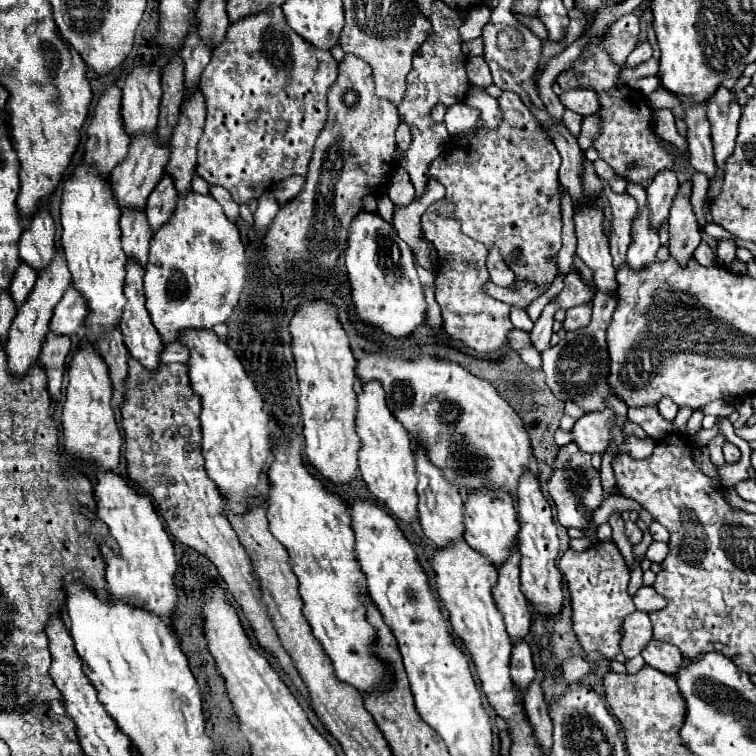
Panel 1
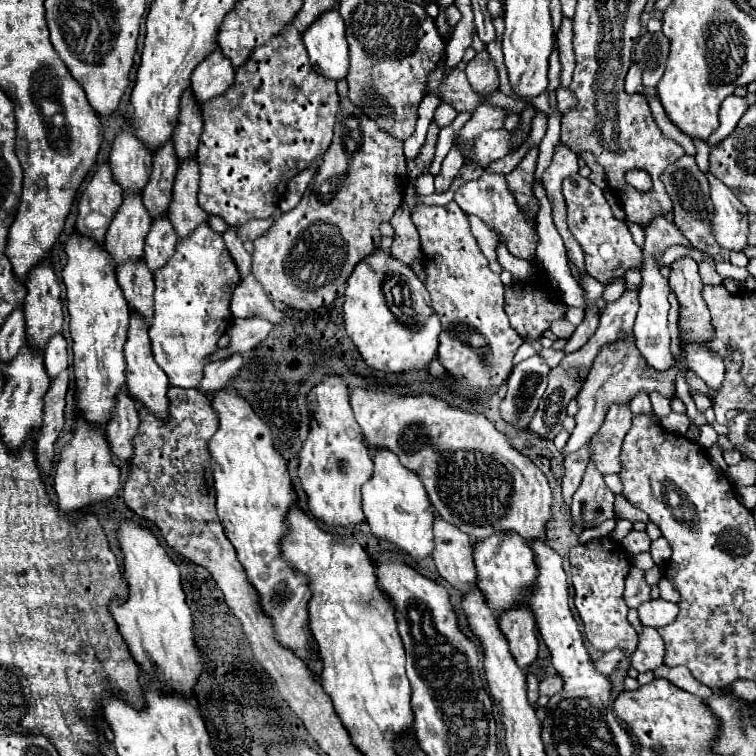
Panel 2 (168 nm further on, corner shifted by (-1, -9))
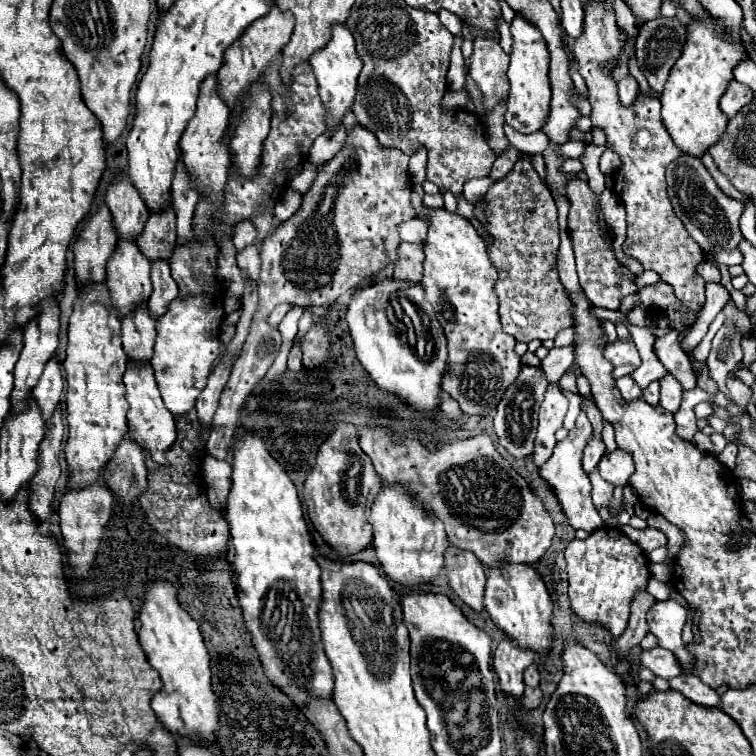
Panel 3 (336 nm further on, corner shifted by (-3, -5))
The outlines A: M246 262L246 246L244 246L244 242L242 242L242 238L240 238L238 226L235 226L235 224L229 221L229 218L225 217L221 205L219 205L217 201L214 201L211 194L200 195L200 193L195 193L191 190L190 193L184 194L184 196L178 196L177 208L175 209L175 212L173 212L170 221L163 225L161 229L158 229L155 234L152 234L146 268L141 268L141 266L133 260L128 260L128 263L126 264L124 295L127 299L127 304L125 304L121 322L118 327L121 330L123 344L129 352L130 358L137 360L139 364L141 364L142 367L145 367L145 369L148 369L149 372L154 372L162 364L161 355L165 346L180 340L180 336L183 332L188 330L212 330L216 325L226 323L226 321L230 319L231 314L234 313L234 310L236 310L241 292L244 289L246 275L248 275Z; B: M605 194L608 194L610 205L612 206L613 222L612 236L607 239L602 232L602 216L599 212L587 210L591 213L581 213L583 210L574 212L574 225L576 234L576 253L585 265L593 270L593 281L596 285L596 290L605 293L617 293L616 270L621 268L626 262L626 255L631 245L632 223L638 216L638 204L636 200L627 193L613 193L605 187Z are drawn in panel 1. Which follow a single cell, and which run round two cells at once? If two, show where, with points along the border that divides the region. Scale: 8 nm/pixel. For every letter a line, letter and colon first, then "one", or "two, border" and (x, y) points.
A: two, border (144, 268), (143, 295), (146, 311), (160, 341), (165, 345)
B: two, border (607, 239), (606, 242), (610, 252), (612, 267), (615, 270)

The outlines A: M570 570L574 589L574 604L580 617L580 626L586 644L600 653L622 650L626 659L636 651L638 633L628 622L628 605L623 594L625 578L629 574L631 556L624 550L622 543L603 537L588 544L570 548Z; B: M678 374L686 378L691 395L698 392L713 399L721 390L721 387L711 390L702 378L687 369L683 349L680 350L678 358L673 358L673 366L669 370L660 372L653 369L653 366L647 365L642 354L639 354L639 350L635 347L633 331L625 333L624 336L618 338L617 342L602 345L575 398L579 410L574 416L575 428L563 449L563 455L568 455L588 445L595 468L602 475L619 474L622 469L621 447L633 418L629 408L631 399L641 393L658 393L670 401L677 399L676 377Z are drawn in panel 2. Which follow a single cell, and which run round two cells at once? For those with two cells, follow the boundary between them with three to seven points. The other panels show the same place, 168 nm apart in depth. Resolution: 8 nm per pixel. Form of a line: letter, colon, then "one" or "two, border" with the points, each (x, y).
A: one
B: two, border (628, 405), (614, 403), (606, 411), (602, 423), (587, 444)

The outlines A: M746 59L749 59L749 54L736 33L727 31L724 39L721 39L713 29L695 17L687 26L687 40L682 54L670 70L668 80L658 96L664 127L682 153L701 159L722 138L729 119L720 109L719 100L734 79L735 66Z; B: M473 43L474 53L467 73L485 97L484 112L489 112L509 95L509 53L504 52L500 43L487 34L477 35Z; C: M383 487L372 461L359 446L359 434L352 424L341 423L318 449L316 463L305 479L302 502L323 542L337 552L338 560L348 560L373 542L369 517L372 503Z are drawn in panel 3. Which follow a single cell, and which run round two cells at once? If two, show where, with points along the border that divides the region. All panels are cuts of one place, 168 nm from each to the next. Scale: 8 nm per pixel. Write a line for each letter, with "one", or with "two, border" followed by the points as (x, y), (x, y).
A: one
B: one
C: one

